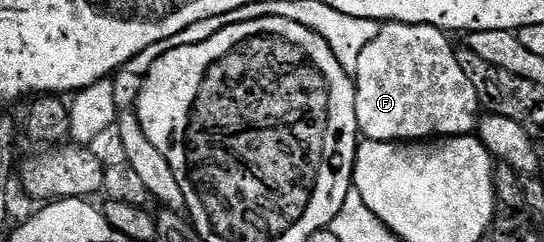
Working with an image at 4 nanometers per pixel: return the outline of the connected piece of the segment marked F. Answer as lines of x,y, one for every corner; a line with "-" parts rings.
387,22
382,31
360,52
360,64
356,64
356,72
353,74
354,91
356,92
356,120
358,129
363,139
371,142
408,142
411,140
437,140
439,138
456,138
459,136
470,136
475,133
480,121
480,103
476,96
476,88
472,88
468,76
464,76
460,69
458,50
449,42
447,31
437,30
434,26
413,26
407,22

